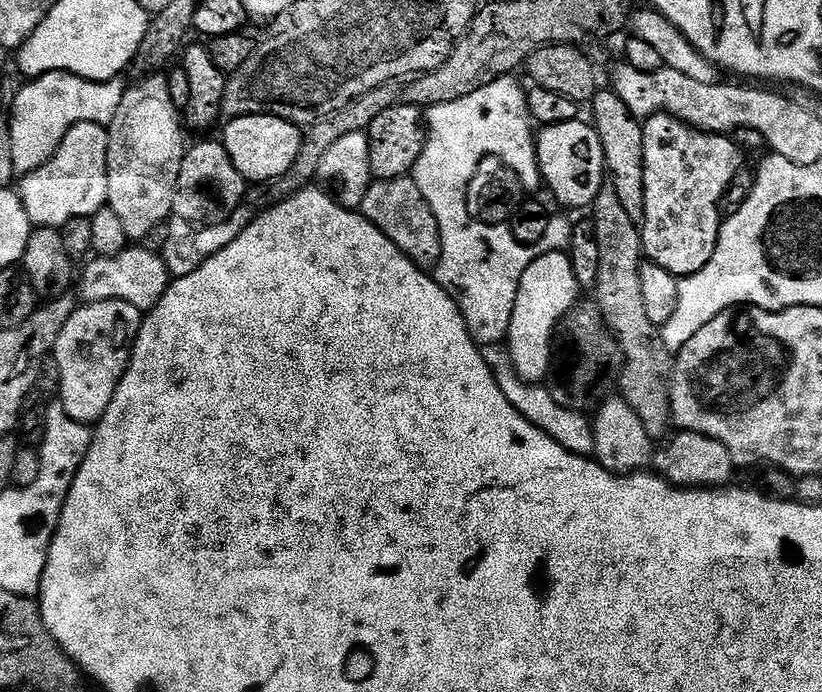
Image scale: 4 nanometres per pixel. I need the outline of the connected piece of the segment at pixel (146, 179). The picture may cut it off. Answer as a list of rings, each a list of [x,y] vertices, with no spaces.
[[[148,74],[133,88],[125,87],[122,106],[118,106],[118,114],[114,114],[107,130],[107,207],[118,214],[129,241],[142,242],[154,226],[165,223],[173,215],[175,187],[186,151],[182,112],[170,98],[167,75]]]

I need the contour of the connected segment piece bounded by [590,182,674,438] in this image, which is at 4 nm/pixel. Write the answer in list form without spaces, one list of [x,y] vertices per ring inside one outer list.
[[[610,182],[600,187],[598,198],[590,205],[590,219],[596,227],[599,249],[598,276],[594,291],[594,303],[600,307],[606,326],[624,355],[624,369],[618,381],[619,395],[638,414],[646,434],[653,438],[667,437],[672,422],[672,366],[674,354],[660,337],[660,328],[646,315],[642,302],[642,278],[640,265],[644,256],[644,244],[640,240],[638,221],[630,218],[622,207],[618,193]]]

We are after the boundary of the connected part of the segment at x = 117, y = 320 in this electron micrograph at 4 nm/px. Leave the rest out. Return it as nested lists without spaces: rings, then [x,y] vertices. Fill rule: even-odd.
[[[111,300],[97,304],[85,303],[62,326],[54,349],[56,368],[60,371],[60,396],[58,402],[78,422],[89,426],[106,414],[110,398],[118,390],[118,382],[132,359],[132,346],[140,333],[142,313],[130,302]]]

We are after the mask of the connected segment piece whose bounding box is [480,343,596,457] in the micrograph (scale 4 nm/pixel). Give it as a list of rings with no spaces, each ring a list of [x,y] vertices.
[[[503,343],[481,347],[480,353],[486,366],[490,366],[502,394],[506,394],[506,398],[512,403],[514,410],[518,410],[518,414],[522,414],[534,426],[541,428],[547,436],[554,438],[554,442],[558,442],[566,450],[587,457],[591,457],[595,453],[592,420],[585,413],[575,412],[562,406],[556,400],[555,395],[551,391],[548,393],[544,386],[529,384],[527,380],[523,380],[514,370],[514,362]]]

